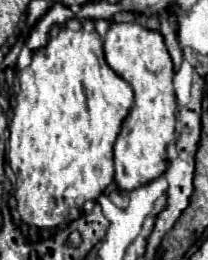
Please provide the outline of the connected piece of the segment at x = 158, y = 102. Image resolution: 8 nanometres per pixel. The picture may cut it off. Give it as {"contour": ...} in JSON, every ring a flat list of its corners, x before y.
{"contour":[[138,22,110,24,104,36,104,56,108,66,124,78,134,90,134,106,122,124,122,132,114,144,114,186,120,192,132,192,166,170,166,148,176,140,176,96,174,96,174,66,158,32,144,30]]}

